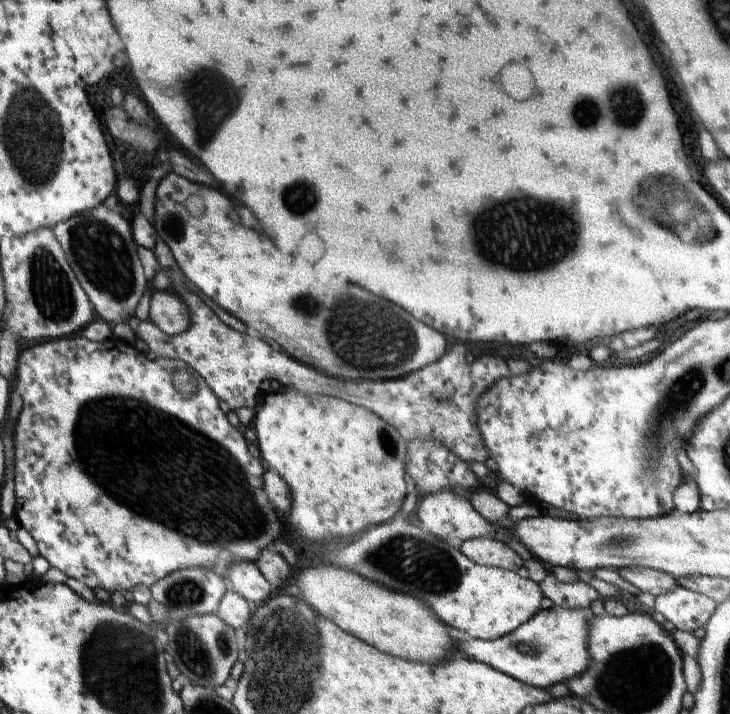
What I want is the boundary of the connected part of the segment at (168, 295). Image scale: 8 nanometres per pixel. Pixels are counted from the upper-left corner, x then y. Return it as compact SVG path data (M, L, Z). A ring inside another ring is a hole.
M174 290L151 294L149 321L164 334L174 336L190 328L190 310L186 302Z

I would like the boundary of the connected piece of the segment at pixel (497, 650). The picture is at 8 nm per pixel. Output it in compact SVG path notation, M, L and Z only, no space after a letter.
M554 606L550 609L541 608L526 624L496 640L477 639L458 630L452 636L459 654L487 664L524 684L545 689L560 682L565 683L588 670L592 662L588 654L588 620L592 616L594 612L590 607L574 610Z

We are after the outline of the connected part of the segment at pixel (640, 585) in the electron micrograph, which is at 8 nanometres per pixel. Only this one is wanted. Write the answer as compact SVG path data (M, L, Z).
M619 568L615 569L624 580L636 586L638 590L658 596L668 594L680 586L678 579L665 572L653 568Z

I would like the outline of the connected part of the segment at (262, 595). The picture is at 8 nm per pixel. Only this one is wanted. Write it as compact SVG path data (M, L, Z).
M234 562L228 568L226 581L229 588L238 596L258 605L276 593L274 587L253 562Z

